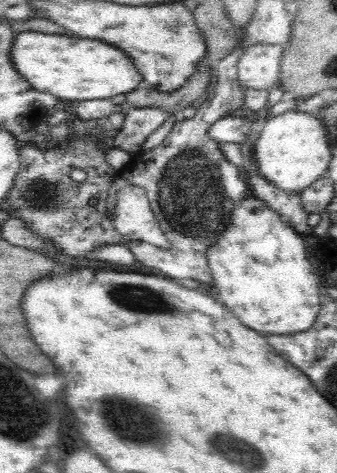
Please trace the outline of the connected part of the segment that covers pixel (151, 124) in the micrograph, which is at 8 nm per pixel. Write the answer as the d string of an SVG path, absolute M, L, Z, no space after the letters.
M159 107L130 108L119 134L115 136L115 147L134 155L142 149L147 137L167 122L169 116L169 111Z

